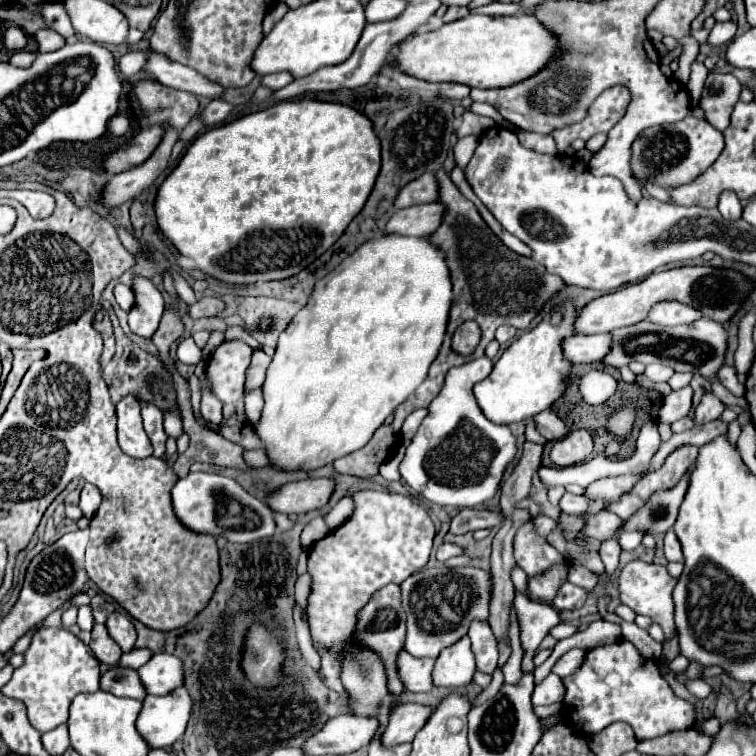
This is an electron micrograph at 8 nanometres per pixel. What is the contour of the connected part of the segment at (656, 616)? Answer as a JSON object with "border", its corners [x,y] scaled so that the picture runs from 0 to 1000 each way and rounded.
{"border":[[[836,741],[825,749],[820,759],[820,794],[823,799],[833,802],[841,812],[862,817],[878,833],[878,849],[889,847],[894,839],[892,831],[892,796],[889,796],[889,778],[894,775],[894,765],[889,765],[878,749],[854,746],[849,741]]]}

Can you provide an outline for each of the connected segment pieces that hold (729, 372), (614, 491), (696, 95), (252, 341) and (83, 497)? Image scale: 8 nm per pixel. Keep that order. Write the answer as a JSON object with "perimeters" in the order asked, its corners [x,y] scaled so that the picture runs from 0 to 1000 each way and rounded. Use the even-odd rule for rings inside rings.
{"perimeters":[[[[955,484],[955,487],[950,489],[950,503],[952,503],[952,508],[958,508],[968,521],[984,524],[984,511],[974,503],[974,489],[971,489],[971,487]]],[[[815,630],[815,632],[796,632],[778,643],[775,656],[780,656],[778,677],[791,677],[799,672],[802,661],[817,661],[847,630]]],[[[918,81],[915,83],[914,99],[911,102],[910,111],[907,112],[910,123],[914,128],[914,139],[919,140],[923,138],[937,98],[938,94],[930,83],[923,81]]],[[[306,433],[298,439],[298,450],[316,448],[325,452],[335,463],[344,459],[341,451],[320,433]]],[[[114,640],[114,643],[108,646],[108,653],[106,653],[106,667],[103,667],[103,669],[108,672],[111,683],[114,683],[114,685],[122,685],[122,683],[124,683],[124,677],[130,675],[132,664],[135,664],[132,648],[130,648],[130,646],[124,646],[122,640]]]]}

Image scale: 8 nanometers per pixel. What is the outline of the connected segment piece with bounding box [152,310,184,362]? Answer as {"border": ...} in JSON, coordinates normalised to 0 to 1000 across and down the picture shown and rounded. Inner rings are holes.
{"border":[[[228,410],[217,413],[212,431],[209,431],[206,442],[201,444],[201,452],[206,455],[206,460],[209,460],[212,471],[217,474],[217,479],[222,479],[222,460],[225,460],[225,455],[238,450],[241,437],[243,437],[243,431],[241,431],[235,415],[228,413]]]}

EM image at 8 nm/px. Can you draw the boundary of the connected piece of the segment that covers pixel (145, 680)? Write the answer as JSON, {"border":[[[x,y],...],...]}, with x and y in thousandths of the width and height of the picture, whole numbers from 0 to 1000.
{"border":[[[204,865],[190,881],[183,884],[193,918],[217,921],[241,907],[241,873],[225,865]]]}

